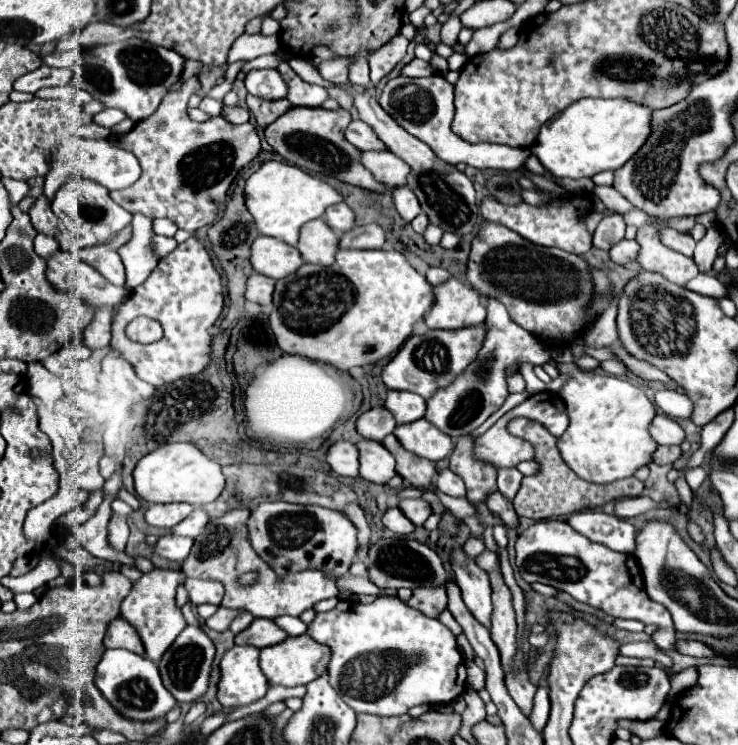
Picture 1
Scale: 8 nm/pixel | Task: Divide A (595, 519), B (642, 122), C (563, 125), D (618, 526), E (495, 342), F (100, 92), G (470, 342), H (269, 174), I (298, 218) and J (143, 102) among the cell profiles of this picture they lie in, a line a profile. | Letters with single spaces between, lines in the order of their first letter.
A D
B C
E
F J
G
H I

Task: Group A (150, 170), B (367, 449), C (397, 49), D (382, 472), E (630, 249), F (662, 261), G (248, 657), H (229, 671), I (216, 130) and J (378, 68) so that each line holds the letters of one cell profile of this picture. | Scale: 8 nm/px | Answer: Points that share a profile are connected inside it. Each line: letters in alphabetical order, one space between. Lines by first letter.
A I
B D
C J
E
F
G H

